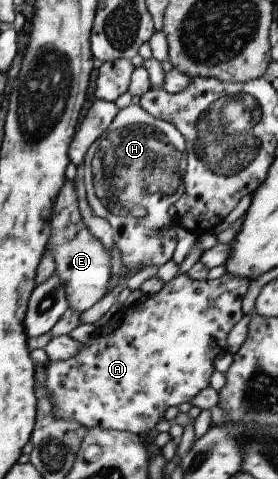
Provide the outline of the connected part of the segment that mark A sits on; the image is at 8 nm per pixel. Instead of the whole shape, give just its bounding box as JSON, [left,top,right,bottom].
[42,273,249,436]

